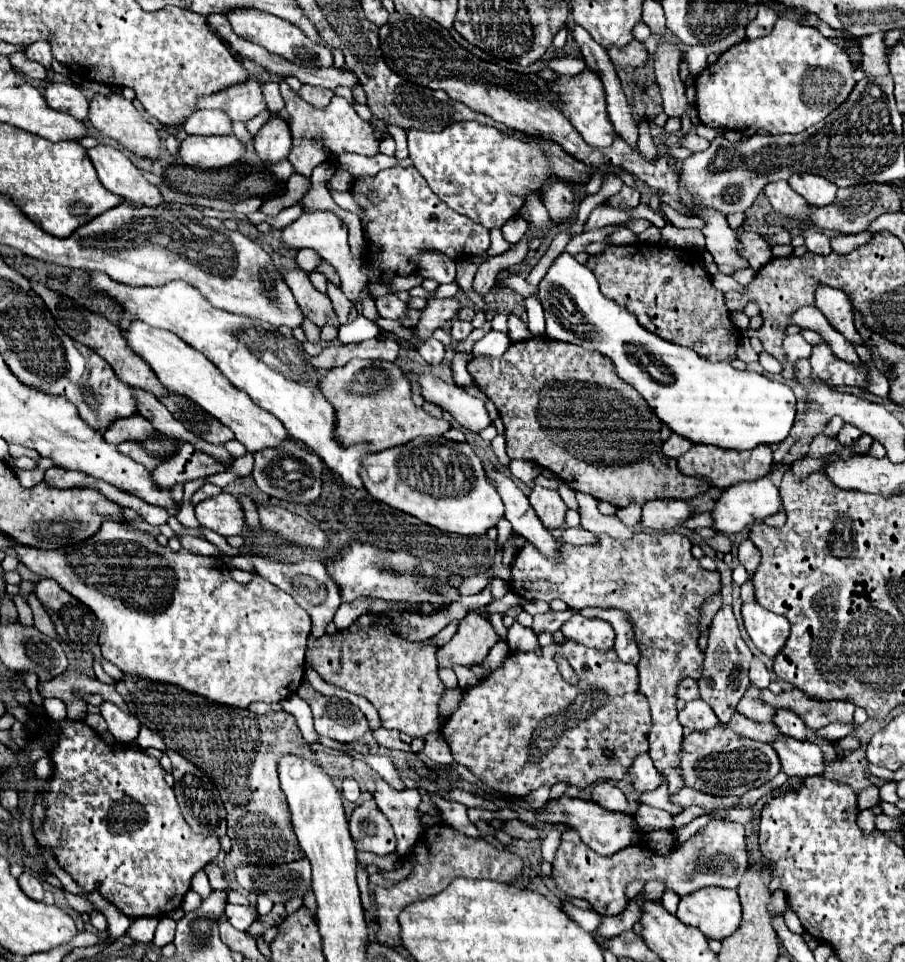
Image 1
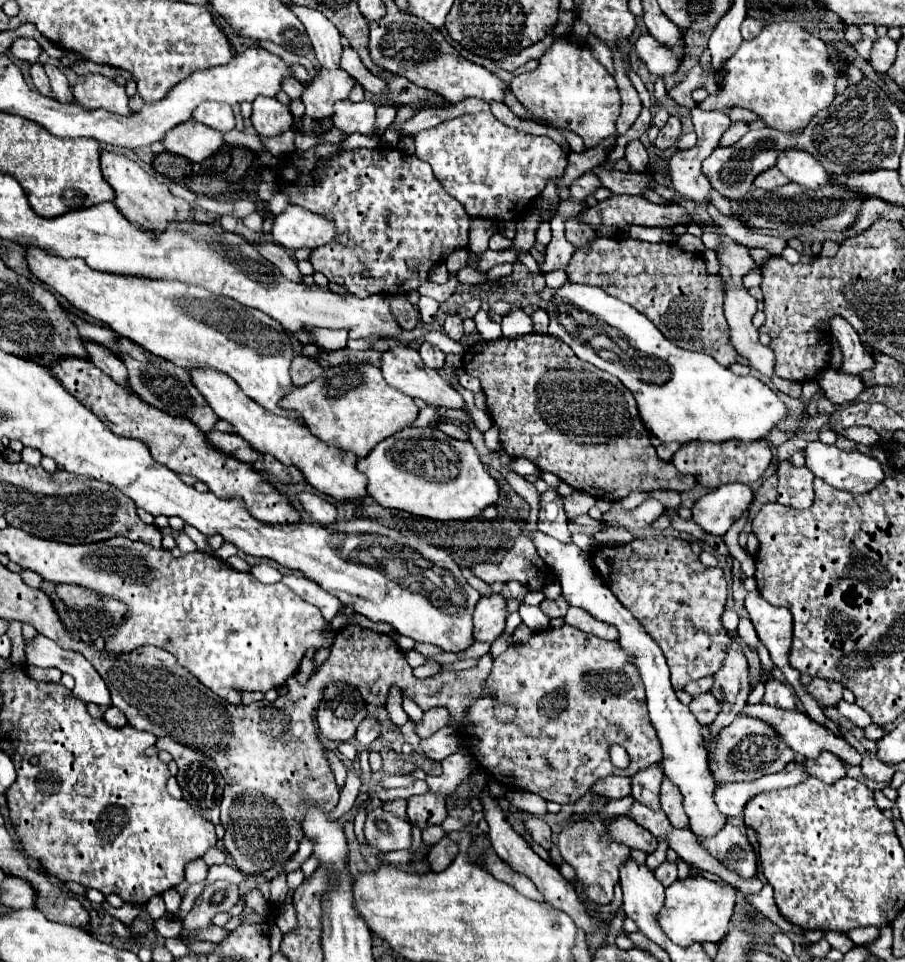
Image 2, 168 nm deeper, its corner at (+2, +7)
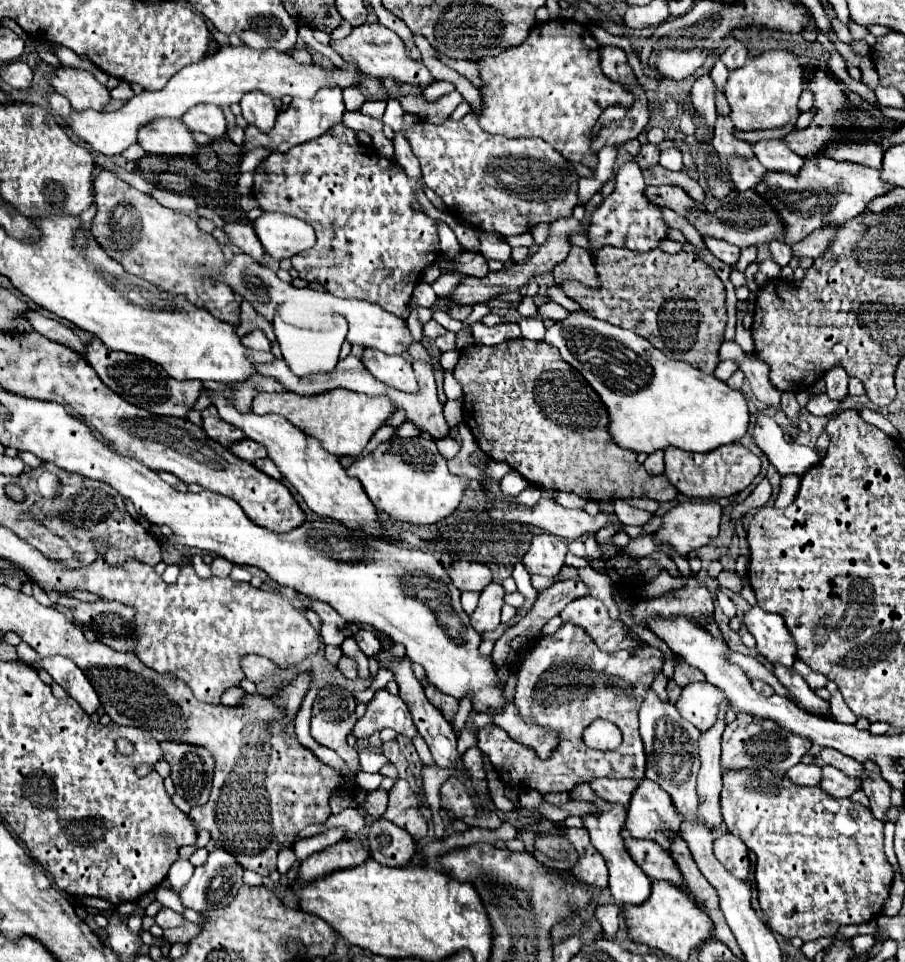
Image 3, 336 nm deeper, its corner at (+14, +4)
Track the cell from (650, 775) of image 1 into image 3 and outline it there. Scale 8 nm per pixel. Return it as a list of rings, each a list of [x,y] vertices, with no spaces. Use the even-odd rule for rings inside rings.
[[[644,778],[632,792],[626,828],[632,838],[648,838],[668,850],[668,838],[664,838],[662,834],[662,824],[668,824],[678,832],[680,814],[672,810],[672,800],[668,798],[668,794],[660,790],[656,782]]]

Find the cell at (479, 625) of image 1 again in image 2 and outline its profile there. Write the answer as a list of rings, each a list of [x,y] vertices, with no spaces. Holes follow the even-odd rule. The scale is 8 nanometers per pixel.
[[[500,593],[480,597],[474,611],[474,639],[494,643],[506,627],[506,599]]]

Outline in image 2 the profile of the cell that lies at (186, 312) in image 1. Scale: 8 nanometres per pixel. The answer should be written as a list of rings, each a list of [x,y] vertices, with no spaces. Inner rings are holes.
[[[26,245],[26,261],[28,261],[30,273],[38,281],[54,287],[78,311],[84,311],[90,317],[106,323],[112,331],[116,331],[118,335],[126,339],[136,341],[140,347],[144,347],[152,355],[160,355],[162,359],[168,359],[188,371],[190,369],[216,369],[232,377],[250,399],[260,403],[270,413],[290,415],[290,417],[298,415],[296,411],[278,407],[278,401],[288,391],[294,389],[290,381],[290,373],[288,373],[290,361],[294,359],[294,349],[288,339],[290,335],[288,331],[284,331],[284,327],[278,321],[260,313],[258,309],[244,307],[230,297],[216,295],[192,283],[180,283],[180,281],[170,281],[170,279],[140,279],[136,275],[108,275],[102,271],[90,269],[80,257],[64,259],[64,257],[40,251],[38,247],[32,247],[32,245]]]

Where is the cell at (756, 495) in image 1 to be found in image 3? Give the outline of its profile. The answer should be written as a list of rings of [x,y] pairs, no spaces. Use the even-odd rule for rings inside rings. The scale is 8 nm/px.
[[[690,500],[664,514],[664,526],[654,532],[658,544],[670,544],[678,554],[710,544],[718,536],[722,506],[714,500]]]

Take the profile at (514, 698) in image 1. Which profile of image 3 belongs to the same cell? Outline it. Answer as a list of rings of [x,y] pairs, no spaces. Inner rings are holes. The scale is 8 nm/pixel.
[[[566,622],[558,628],[558,632],[550,636],[540,636],[538,640],[534,640],[532,648],[524,652],[524,658],[516,672],[518,682],[516,682],[516,694],[514,694],[514,706],[522,720],[534,720],[538,726],[560,734],[556,750],[552,750],[552,754],[546,760],[542,760],[532,748],[516,742],[496,724],[486,724],[484,728],[480,728],[478,748],[484,754],[488,754],[494,770],[498,772],[498,778],[508,788],[532,788],[540,794],[548,794],[548,792],[570,792],[572,786],[578,786],[598,776],[642,780],[646,772],[646,754],[638,734],[638,710],[640,710],[644,690],[652,684],[654,676],[662,670],[662,662],[664,662],[662,652],[652,646],[638,646],[638,648],[628,648],[618,652],[602,652],[580,626]],[[598,718],[610,720],[620,728],[624,740],[616,750],[602,752],[602,750],[588,748],[584,744],[582,740],[584,728],[588,728]]]

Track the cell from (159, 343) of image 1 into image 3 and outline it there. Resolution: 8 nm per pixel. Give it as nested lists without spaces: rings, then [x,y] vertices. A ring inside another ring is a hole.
[[[206,390],[210,404],[218,408],[218,414],[224,422],[240,428],[250,440],[258,442],[260,446],[264,446],[268,450],[268,458],[278,466],[278,470],[282,472],[282,476],[296,488],[296,492],[304,498],[304,502],[308,504],[308,508],[324,518],[334,518],[340,520],[346,528],[356,528],[362,530],[370,536],[378,536],[378,538],[388,538],[382,532],[382,526],[378,524],[376,518],[376,508],[370,502],[370,498],[366,496],[362,484],[356,478],[350,478],[344,470],[344,466],[340,464],[338,456],[330,454],[320,440],[304,434],[300,428],[296,428],[292,422],[288,422],[284,416],[278,414],[254,414],[254,412],[238,412],[236,406],[222,394],[216,390]]]

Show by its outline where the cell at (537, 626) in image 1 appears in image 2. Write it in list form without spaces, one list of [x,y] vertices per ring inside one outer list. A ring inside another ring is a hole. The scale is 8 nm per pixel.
[[[560,595],[560,597],[556,597],[556,599],[544,599],[542,603],[540,603],[540,609],[542,609],[542,613],[546,615],[546,617],[564,617],[566,615],[566,611],[568,611],[568,601]]]

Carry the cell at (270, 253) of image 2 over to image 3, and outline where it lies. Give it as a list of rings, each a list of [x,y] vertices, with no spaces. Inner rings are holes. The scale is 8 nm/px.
[[[232,222],[232,224],[228,224],[228,226],[224,228],[224,232],[226,232],[226,236],[230,238],[230,242],[236,244],[244,254],[248,254],[248,256],[252,256],[256,262],[264,264],[266,252],[264,252],[264,248],[262,248],[262,244],[260,244],[260,240],[258,240],[258,236],[256,236],[252,224]]]

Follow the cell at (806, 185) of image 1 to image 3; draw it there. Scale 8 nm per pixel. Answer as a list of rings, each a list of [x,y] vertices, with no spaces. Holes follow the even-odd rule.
[[[760,140],[752,146],[752,150],[756,158],[762,162],[762,166],[770,172],[784,172],[796,176],[806,162],[796,152],[792,152],[784,144],[784,140]]]

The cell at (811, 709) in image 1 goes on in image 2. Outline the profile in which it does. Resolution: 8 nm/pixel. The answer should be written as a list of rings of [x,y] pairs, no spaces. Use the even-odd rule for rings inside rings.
[[[802,675],[802,685],[820,703],[822,709],[834,707],[842,699],[842,691],[844,691],[842,683],[826,681],[826,679],[812,677],[812,675]]]

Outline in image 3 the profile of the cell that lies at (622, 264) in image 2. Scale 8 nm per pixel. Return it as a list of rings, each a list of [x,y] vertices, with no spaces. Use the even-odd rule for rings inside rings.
[[[604,246],[594,252],[594,264],[596,264],[596,274],[598,274],[598,288],[588,288],[582,286],[580,282],[564,280],[562,290],[568,298],[578,302],[584,310],[588,310],[592,316],[600,320],[608,320],[612,324],[624,326],[652,342],[658,350],[662,350],[668,358],[684,360],[700,370],[716,366],[718,360],[718,348],[724,338],[724,326],[726,326],[726,294],[724,294],[724,284],[716,276],[716,272],[702,262],[696,254],[692,252],[678,252],[678,254],[666,254],[658,248],[648,250],[648,252],[634,252],[628,248],[614,248],[614,246]]]

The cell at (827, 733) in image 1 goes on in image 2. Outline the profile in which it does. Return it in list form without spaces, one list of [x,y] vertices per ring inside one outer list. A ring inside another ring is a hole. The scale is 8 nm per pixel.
[[[844,699],[838,703],[838,711],[846,717],[846,719],[850,719],[852,723],[856,723],[858,727],[868,727],[870,723],[872,723],[872,719],[858,707],[858,705],[854,705],[854,703],[846,703]]]

